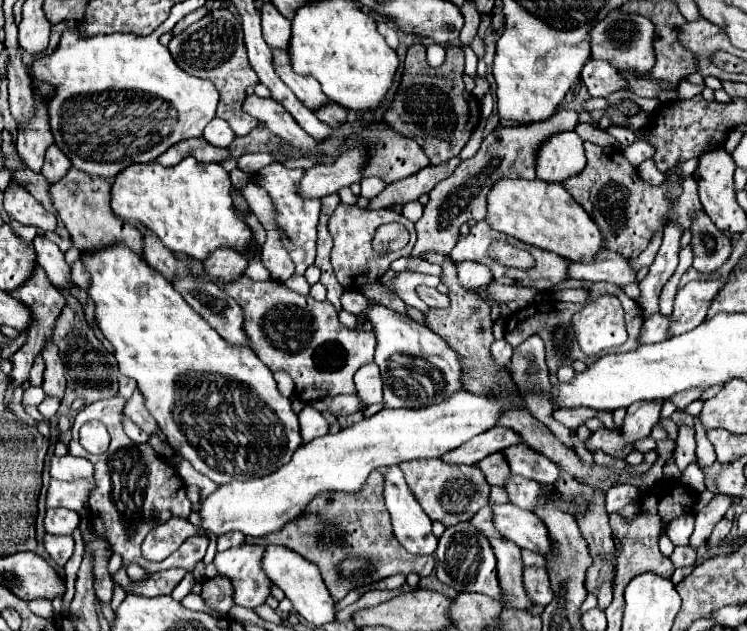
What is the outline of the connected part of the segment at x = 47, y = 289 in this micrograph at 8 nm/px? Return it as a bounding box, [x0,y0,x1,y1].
[5,266,65,408]

